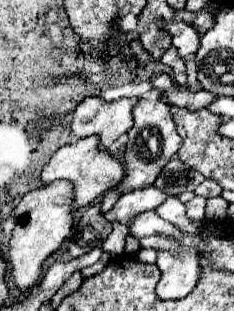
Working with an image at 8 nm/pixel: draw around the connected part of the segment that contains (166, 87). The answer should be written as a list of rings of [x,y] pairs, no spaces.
[[[167,74],[157,76],[153,82],[153,88],[157,88],[163,96],[165,102],[177,108],[187,108],[187,110],[201,110],[209,106],[209,102],[215,100],[215,94],[199,88],[199,90],[189,90],[185,86],[175,86]]]

